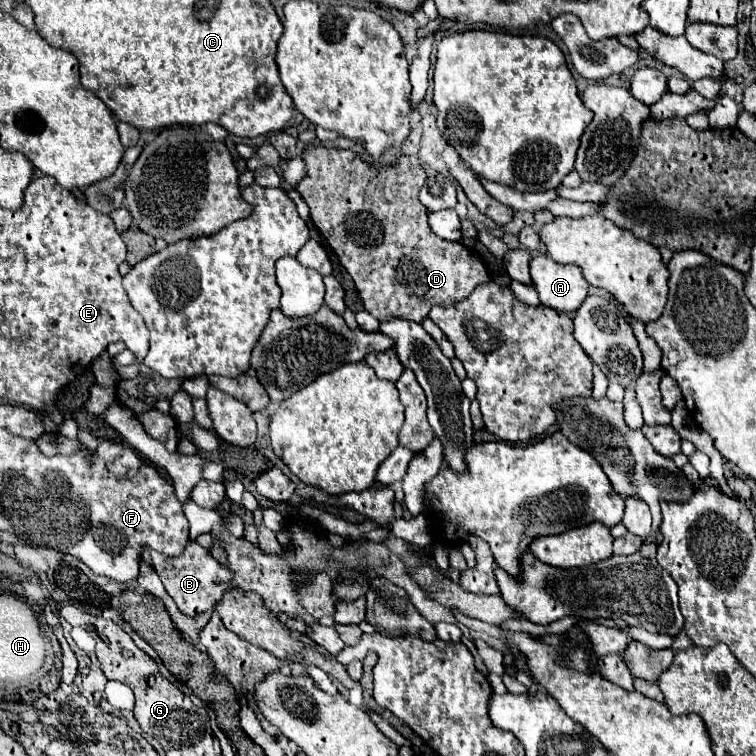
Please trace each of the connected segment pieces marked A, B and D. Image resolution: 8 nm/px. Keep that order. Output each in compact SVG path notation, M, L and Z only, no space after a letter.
M535 254L529 272L541 302L557 312L577 310L587 296L589 284L577 266L563 266L549 256Z
M189 542L185 552L181 556L177 556L177 558L163 556L163 554L151 550L151 548L145 548L143 556L155 568L155 572L159 574L165 590L169 592L169 596L175 600L177 608L185 616L197 616L197 614L203 614L205 610L211 610L215 606L215 602L221 600L223 592L231 586L231 572L227 570L227 566L221 566L197 542Z
M311 144L303 152L303 158L307 164L307 176L295 190L299 190L299 194L307 202L313 224L327 238L343 268L353 278L365 310L377 320L389 322L393 318L403 318L423 322L423 318L435 304L453 306L467 298L479 284L489 282L487 268L479 254L475 254L461 242L443 240L431 232L427 224L427 208L417 198L419 188L427 178L417 156L401 154L395 164L375 166L363 160L353 150Z

